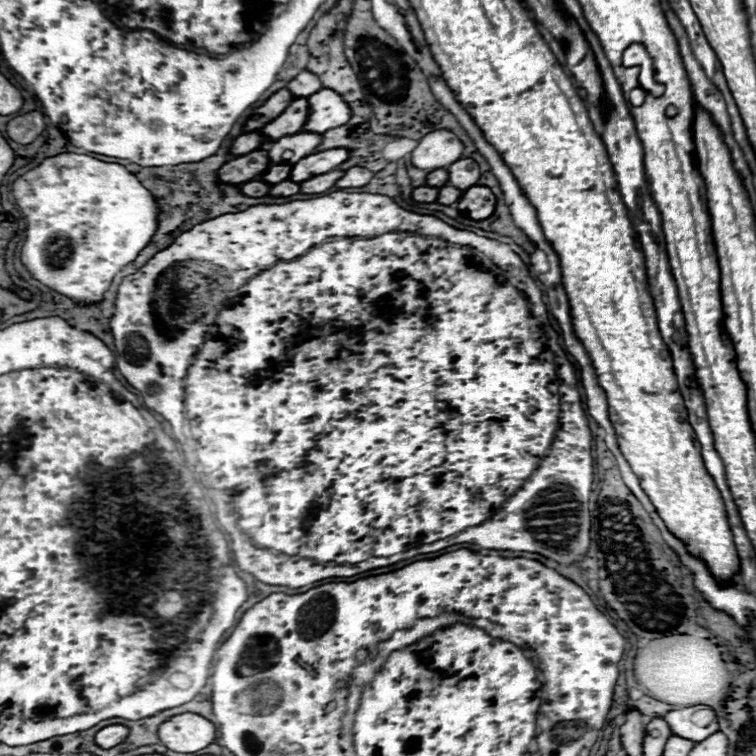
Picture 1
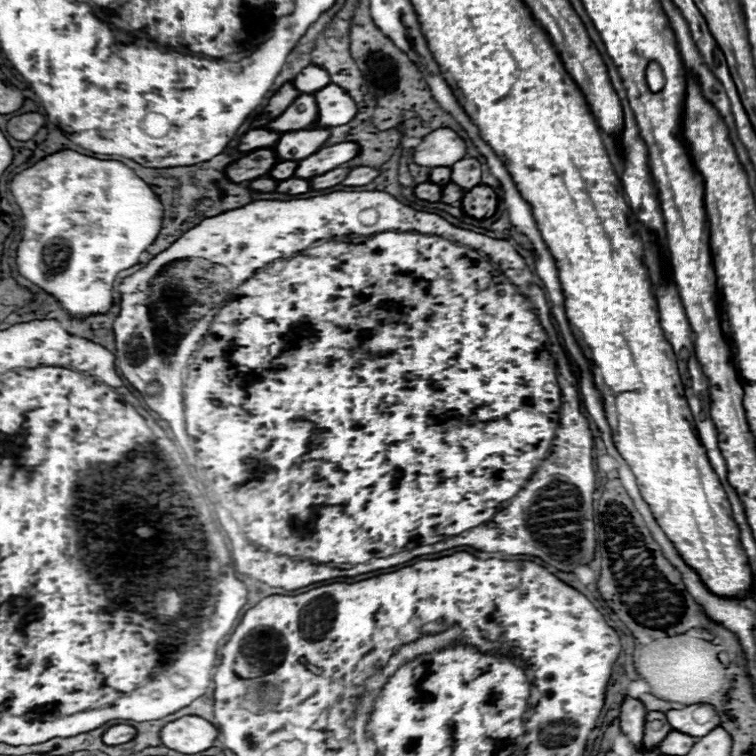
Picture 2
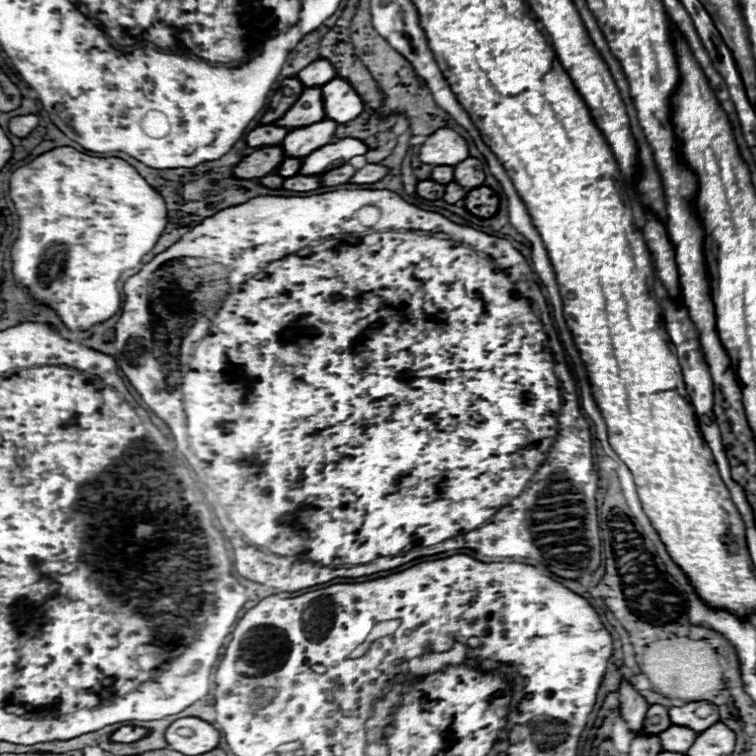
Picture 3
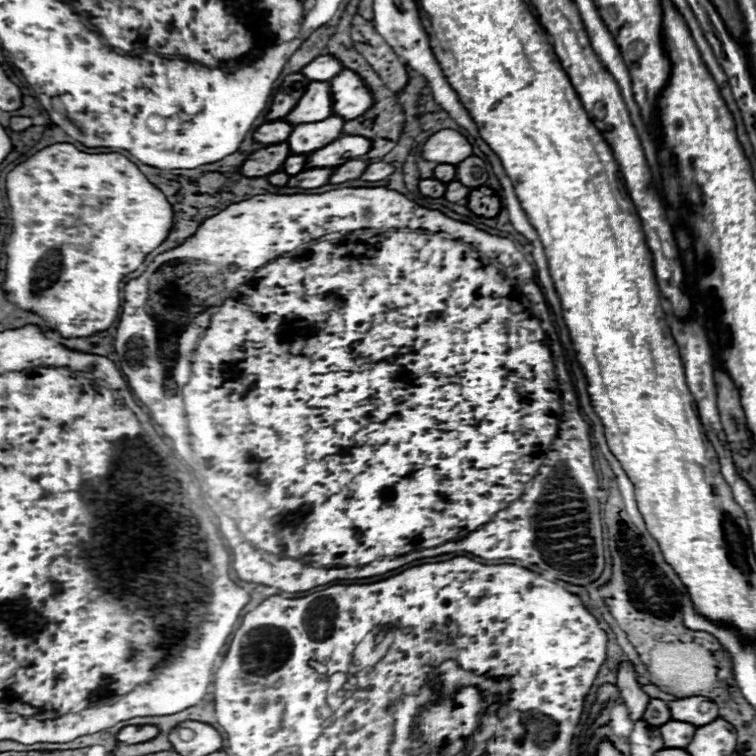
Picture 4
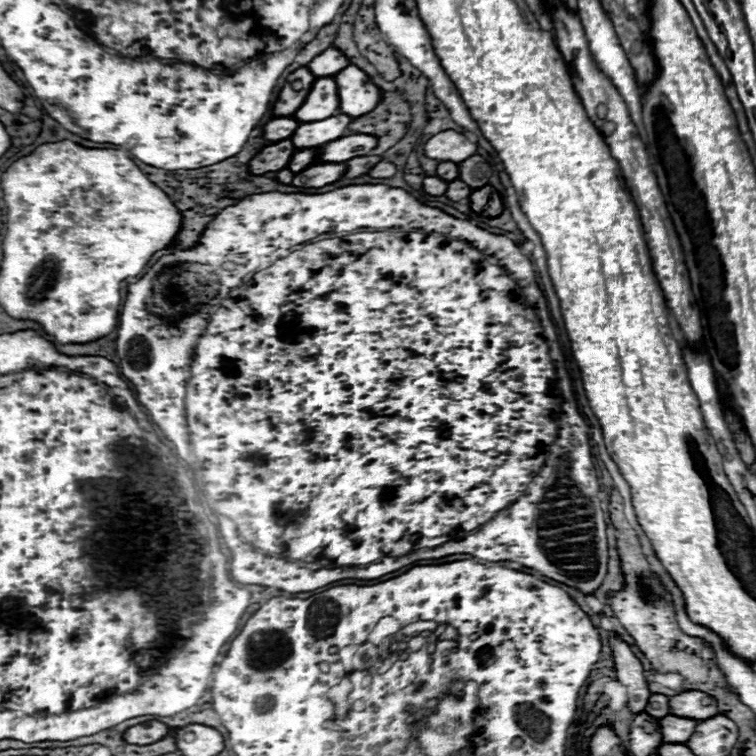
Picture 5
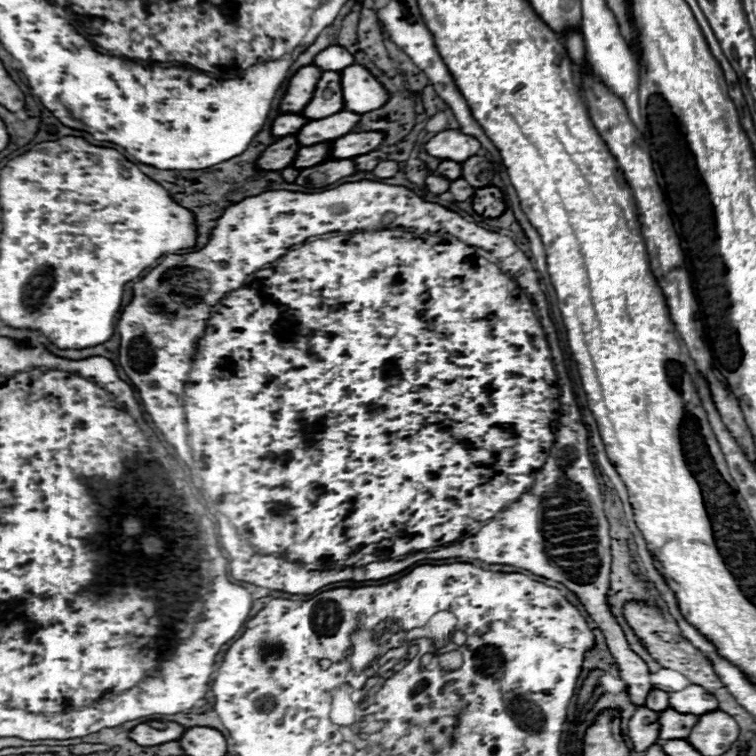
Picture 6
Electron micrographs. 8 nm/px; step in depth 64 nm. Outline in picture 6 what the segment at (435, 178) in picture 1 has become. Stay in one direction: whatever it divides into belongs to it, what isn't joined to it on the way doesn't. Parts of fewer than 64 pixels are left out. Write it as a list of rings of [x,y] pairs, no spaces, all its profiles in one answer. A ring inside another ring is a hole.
[[[442,160],[436,172],[440,176],[448,176],[448,180],[454,180],[454,178],[460,178],[462,176],[462,164],[460,162],[454,162],[454,160]]]

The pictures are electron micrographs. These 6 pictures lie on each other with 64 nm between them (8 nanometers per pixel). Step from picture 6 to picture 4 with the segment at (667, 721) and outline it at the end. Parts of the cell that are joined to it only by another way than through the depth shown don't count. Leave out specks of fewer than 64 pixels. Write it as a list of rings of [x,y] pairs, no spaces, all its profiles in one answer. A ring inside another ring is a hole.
[[[668,720],[666,724],[660,726],[662,732],[662,740],[666,744],[666,748],[686,748],[696,732],[696,728],[692,724],[680,722],[680,720]]]

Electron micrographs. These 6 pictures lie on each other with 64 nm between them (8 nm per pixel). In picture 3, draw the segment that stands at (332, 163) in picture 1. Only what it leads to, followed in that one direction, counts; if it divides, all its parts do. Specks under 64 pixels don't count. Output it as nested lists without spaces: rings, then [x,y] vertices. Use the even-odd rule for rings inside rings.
[[[342,138],[334,144],[328,144],[326,148],[318,148],[318,152],[312,152],[310,156],[302,158],[302,174],[314,174],[314,172],[328,172],[332,168],[342,166],[354,156],[362,156],[368,152],[368,146],[362,140],[354,138]]]

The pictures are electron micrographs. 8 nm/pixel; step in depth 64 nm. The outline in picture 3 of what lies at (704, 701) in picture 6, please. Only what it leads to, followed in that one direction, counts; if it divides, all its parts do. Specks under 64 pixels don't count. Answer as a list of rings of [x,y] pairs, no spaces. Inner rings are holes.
[[[704,700],[686,702],[684,706],[670,706],[668,712],[670,712],[672,724],[692,728],[694,732],[702,732],[704,728],[710,728],[714,722],[720,720],[718,708]],[[700,712],[704,712],[704,714],[700,714]]]

